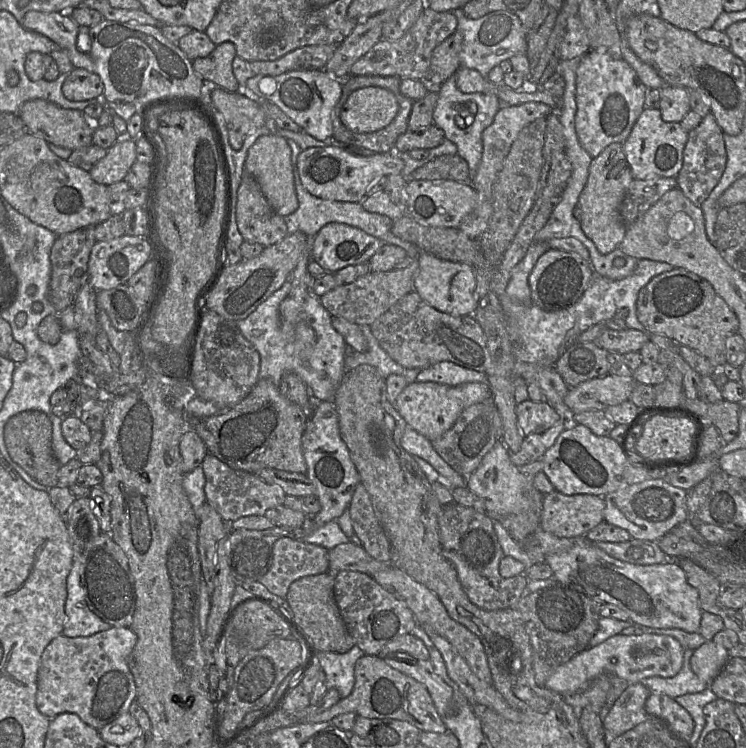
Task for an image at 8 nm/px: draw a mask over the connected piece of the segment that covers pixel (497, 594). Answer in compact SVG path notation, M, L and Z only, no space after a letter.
M455 502L444 505L439 516L439 537L444 557L455 567L463 590L475 606L486 611L503 610L514 606L524 595L526 575L504 578L499 573L499 563L505 555L494 530L494 521L488 515Z

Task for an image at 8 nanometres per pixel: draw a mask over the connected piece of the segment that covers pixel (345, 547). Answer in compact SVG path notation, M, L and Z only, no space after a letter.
M351 542L342 543L328 551L328 572L343 570L358 571L373 576L390 563L383 563L371 557L360 545Z

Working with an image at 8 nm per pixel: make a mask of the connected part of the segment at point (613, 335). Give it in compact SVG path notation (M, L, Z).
M606 328L595 343L608 352L623 355L630 352L640 352L645 343L650 341L649 335L648 332L629 328L621 331Z

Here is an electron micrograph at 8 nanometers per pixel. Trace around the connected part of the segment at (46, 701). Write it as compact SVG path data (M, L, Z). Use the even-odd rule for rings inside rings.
M111 627L106 631L96 633L89 637L71 638L64 635L59 635L56 638L54 638L47 645L42 654L38 672L36 707L38 708L40 713L46 716L49 720L57 717L62 713L76 714L81 719L82 722L98 731L107 724L117 719L119 716L129 712L130 705L136 700L136 686L133 675L126 663L126 659L134 649L136 643L137 643L137 635L128 627Z

